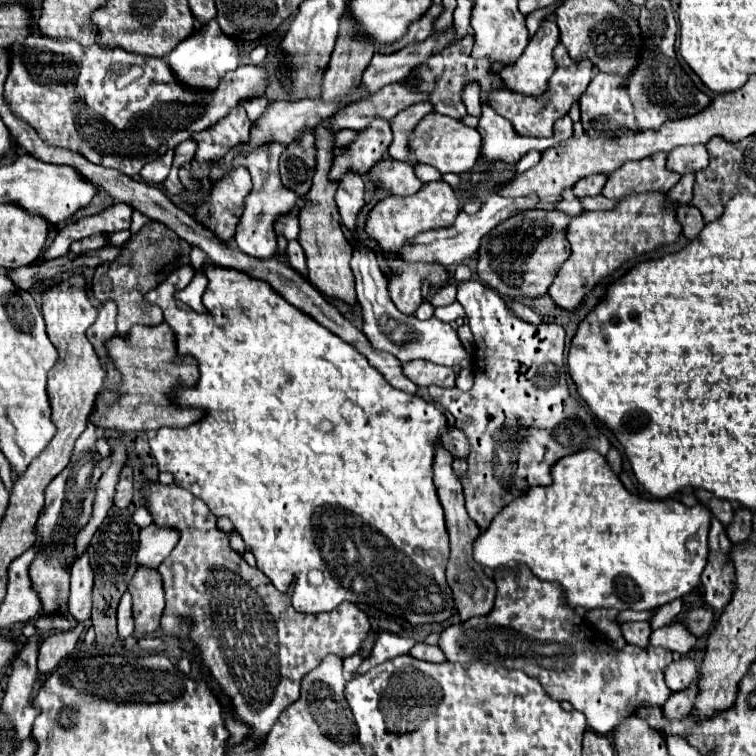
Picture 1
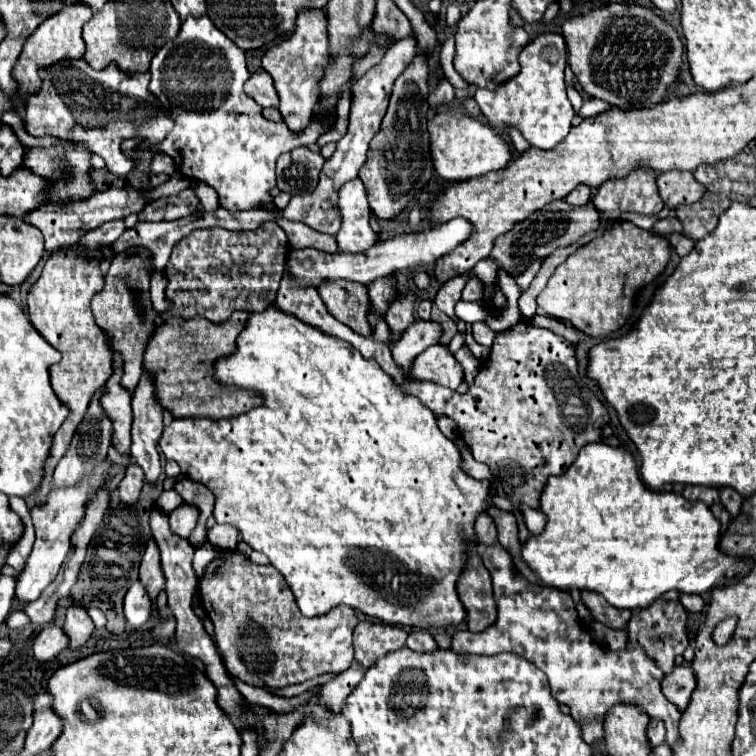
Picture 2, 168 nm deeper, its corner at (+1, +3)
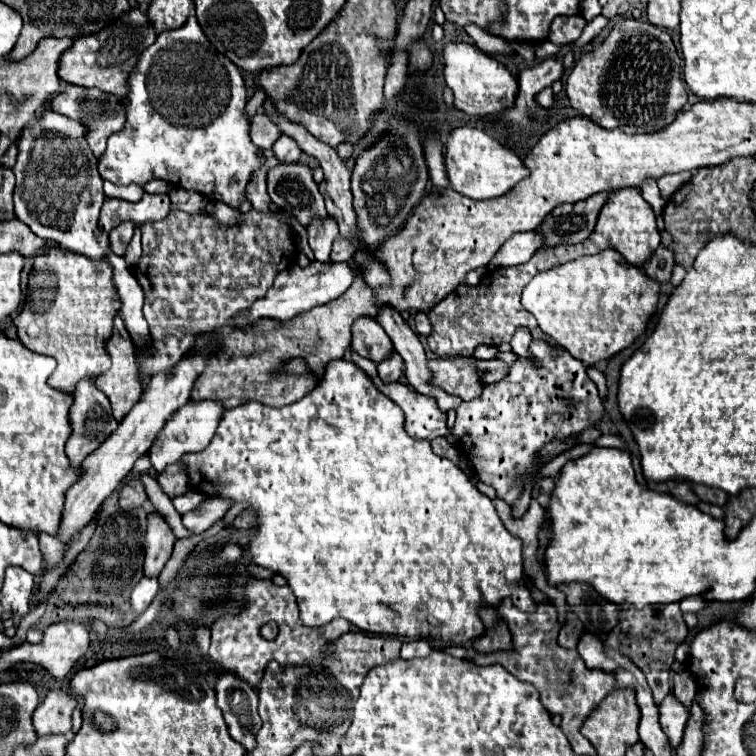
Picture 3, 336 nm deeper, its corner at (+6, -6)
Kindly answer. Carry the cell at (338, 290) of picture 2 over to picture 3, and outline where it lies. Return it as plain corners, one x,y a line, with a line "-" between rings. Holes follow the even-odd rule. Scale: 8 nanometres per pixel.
359,318
353,324
351,348
357,354
379,364
385,358
389,358
389,350
393,350
393,344
391,344
391,338
385,334
385,330
377,324
377,320

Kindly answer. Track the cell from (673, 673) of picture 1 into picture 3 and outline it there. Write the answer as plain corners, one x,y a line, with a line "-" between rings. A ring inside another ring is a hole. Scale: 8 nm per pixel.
669,694
659,706
659,720
661,720
661,728
669,738
669,746
673,746
675,752
683,742
683,730
689,720
689,712
673,694

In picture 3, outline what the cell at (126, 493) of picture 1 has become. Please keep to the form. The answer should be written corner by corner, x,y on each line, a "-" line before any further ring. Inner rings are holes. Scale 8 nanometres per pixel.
133,478
129,480
121,492
119,492
119,506
123,510
133,510
133,508
139,508
147,502
147,492
145,492
145,486
139,478

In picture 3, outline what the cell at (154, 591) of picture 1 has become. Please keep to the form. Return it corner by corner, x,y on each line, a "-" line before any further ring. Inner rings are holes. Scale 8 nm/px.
151,510
147,514
147,536
145,536
145,576
157,576
165,562
171,558
175,534
165,518

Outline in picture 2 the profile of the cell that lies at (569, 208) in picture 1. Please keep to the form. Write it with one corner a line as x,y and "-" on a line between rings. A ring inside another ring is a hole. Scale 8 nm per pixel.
626,212
622,214
622,219
632,222
642,229
650,230
659,219
659,215
647,216
635,212

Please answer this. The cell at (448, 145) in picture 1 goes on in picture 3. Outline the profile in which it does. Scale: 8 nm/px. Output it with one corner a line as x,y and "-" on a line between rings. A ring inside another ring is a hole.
471,126
455,128
453,134
449,136
445,166
447,166
451,188
471,200
489,200
489,198
503,196
517,182
529,176
529,170
523,166
523,160
511,148
499,144
483,130
477,130

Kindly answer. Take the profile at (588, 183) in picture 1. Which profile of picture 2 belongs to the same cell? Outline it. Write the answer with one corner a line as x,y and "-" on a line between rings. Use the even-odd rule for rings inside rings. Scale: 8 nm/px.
578,185
578,189
574,189
564,201
570,203
570,205
586,205
590,201
590,187
588,185

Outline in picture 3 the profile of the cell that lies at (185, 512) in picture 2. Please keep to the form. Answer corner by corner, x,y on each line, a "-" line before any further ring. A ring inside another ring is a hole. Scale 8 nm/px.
207,498
199,508
183,514
183,524
193,534
201,534
219,522
231,506
233,502
229,502
229,498

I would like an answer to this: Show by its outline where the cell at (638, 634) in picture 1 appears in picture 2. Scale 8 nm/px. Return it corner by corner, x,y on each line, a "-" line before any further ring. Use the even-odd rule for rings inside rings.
582,591
582,603
592,611
596,621
600,621
612,629
626,629
630,617
632,617
630,609
614,609
612,605
606,603
604,597
598,597
598,593

